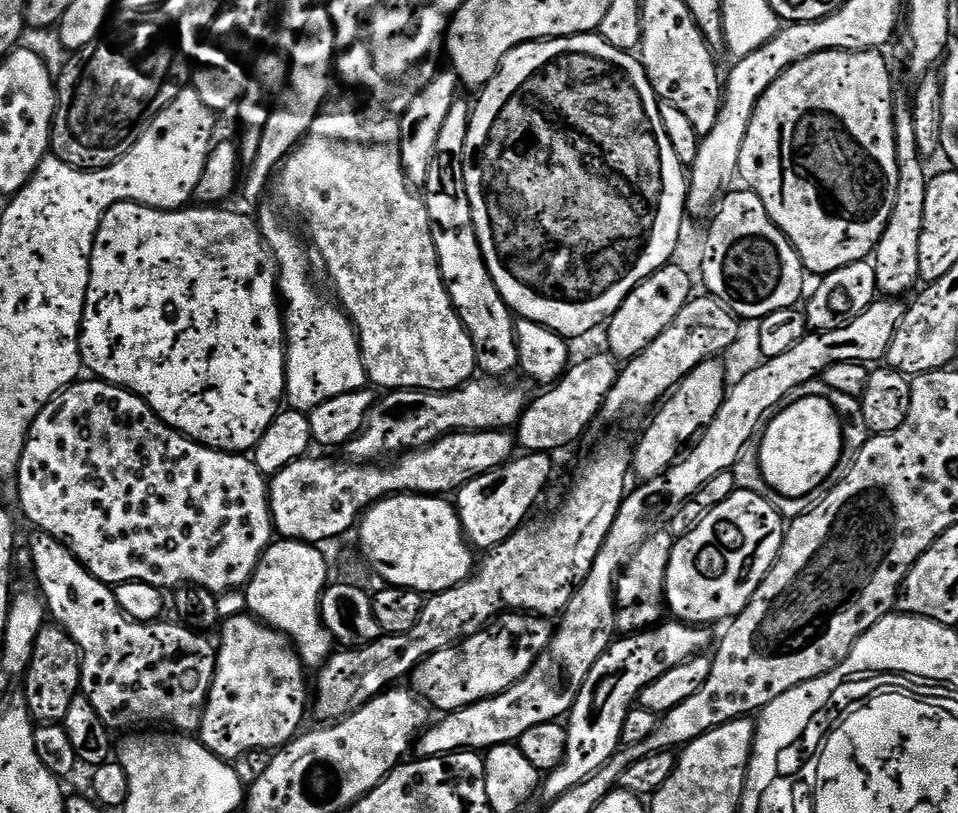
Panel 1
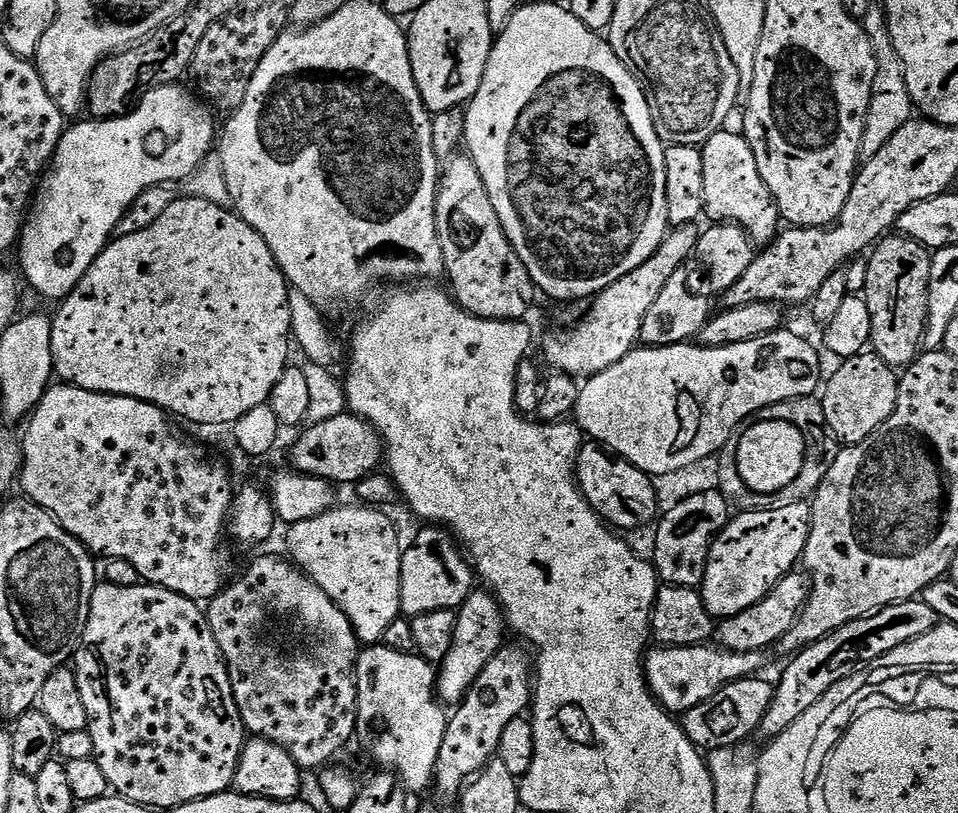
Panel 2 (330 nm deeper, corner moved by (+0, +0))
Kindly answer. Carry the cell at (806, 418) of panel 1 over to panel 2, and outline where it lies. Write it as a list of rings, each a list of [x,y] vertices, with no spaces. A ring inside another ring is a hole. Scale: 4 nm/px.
[[[757,419],[752,423],[740,432],[738,472],[750,490],[762,496],[774,496],[776,492],[789,486],[790,482],[798,478],[799,471],[803,468],[806,436],[790,422]]]

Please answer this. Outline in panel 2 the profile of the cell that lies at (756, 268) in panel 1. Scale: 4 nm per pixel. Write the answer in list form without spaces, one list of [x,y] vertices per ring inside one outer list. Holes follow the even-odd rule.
[[[721,130],[702,145],[702,174],[706,177],[704,210],[712,222],[736,224],[748,233],[753,245],[768,246],[782,228],[782,217],[776,199],[770,194],[762,174],[758,174],[758,162],[754,162],[754,150],[739,131]]]

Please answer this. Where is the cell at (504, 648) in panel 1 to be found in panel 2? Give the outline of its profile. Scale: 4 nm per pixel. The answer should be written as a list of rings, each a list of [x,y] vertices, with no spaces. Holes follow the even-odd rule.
[[[707,643],[696,644],[692,648],[656,646],[644,657],[644,678],[648,682],[648,689],[665,712],[683,714],[714,698],[714,694],[728,684],[751,680],[763,673],[760,671],[764,668],[764,658],[764,652],[727,652],[722,647],[709,646]]]

